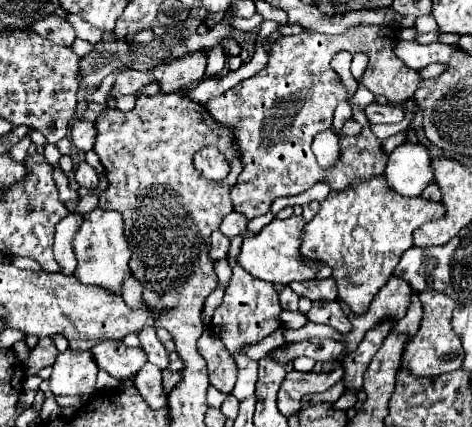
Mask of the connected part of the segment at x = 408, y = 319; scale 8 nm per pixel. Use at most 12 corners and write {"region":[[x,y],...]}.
{"region":[[418,292],[410,310],[394,326],[396,334],[412,338],[420,326],[422,304]]}

